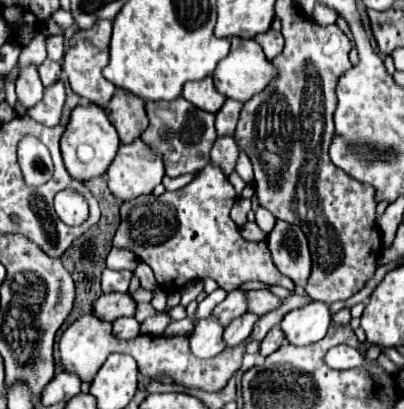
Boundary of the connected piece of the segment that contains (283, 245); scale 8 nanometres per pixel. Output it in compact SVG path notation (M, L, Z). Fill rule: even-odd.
M276 221L274 229L268 235L268 247L272 251L274 265L296 285L306 285L312 261L302 229L286 221Z

